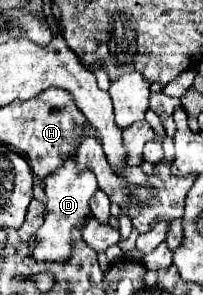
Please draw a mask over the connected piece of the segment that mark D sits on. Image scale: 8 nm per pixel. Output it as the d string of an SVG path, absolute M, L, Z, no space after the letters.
M73 160L65 162L55 174L47 176L45 180L45 194L47 194L47 204L45 204L45 222L35 234L35 242L31 248L31 254L37 262L57 262L57 264L67 264L71 258L71 232L75 228L83 228L85 222L89 220L89 200L93 198L97 190L97 180L91 170L79 172L77 164Z

